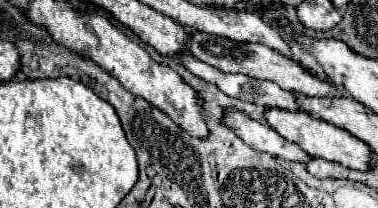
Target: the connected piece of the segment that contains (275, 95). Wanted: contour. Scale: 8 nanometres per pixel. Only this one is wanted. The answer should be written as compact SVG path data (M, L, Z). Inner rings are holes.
M181 53L181 63L193 75L201 77L207 83L217 85L229 97L237 97L241 101L255 103L261 107L279 107L279 109L287 109L287 111L303 111L295 103L295 93L281 89L277 83L253 79L253 77L247 77L241 73L235 73L235 75L223 73L223 71L195 59L193 55L187 55L187 53Z

